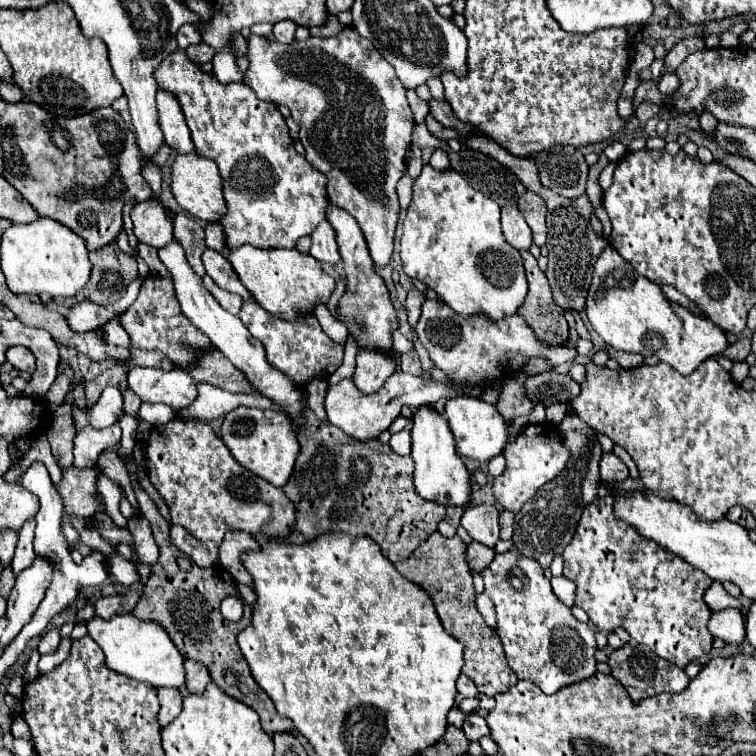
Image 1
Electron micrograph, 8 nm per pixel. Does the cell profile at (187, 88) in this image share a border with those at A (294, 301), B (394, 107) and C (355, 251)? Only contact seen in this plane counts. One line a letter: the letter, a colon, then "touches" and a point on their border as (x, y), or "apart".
A: touches (261, 248)
B: touches (322, 172)
C: touches (325, 210)

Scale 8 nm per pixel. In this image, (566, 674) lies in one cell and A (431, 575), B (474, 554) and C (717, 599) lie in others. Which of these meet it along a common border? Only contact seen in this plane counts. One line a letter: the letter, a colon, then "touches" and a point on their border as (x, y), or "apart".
A: touches (505, 657)
B: touches (488, 563)
C: apart

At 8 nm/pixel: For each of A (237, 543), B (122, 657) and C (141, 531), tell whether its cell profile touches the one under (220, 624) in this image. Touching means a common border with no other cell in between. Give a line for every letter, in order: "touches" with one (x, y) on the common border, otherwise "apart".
A: touches (228, 572)
B: touches (165, 629)
C: touches (153, 537)

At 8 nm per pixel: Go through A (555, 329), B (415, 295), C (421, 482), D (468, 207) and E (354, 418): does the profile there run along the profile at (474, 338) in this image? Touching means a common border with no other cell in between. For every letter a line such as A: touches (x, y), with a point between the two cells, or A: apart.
A: touches (535, 334)
B: touches (420, 313)
C: apart
D: touches (475, 315)
E: touches (459, 381)

